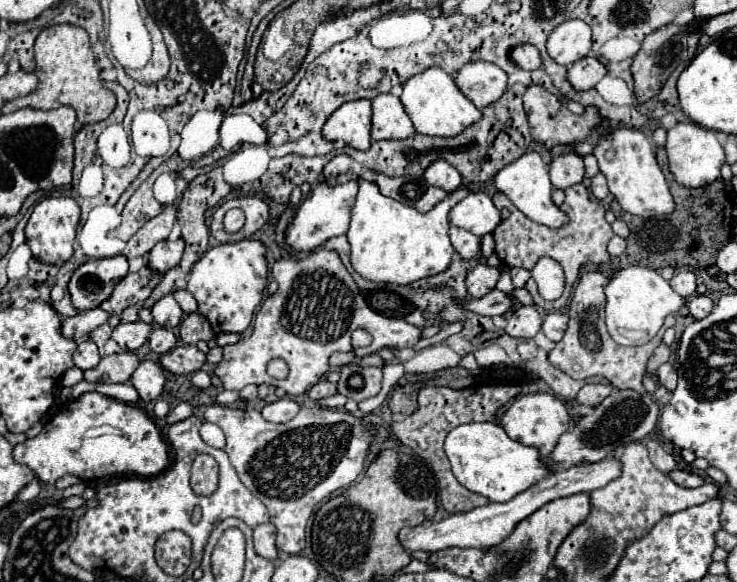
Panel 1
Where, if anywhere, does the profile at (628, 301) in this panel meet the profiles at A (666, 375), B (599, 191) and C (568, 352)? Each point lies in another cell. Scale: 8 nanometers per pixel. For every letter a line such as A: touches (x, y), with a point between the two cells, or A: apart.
A: apart
B: apart
C: touches (609, 332)

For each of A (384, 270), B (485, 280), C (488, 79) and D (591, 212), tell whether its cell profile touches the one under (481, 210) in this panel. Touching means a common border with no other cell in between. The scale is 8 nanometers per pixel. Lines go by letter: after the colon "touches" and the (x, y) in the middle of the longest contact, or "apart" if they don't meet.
A: touches (461, 199)
B: apart
C: apart
D: touches (495, 204)

